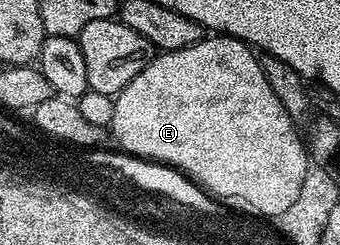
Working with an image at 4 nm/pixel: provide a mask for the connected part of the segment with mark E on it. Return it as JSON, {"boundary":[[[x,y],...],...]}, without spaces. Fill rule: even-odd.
{"boundary":[[[204,36],[196,44],[179,50],[167,50],[159,53],[146,65],[144,72],[136,76],[134,85],[126,86],[114,98],[114,111],[112,112],[112,124],[109,129],[114,133],[118,141],[117,149],[135,158],[143,158],[163,166],[174,167],[182,174],[189,176],[210,194],[226,194],[226,199],[234,202],[234,206],[242,206],[242,210],[262,210],[262,214],[278,214],[278,210],[286,210],[290,202],[294,202],[298,194],[298,182],[304,183],[305,174],[308,169],[308,146],[305,141],[298,139],[298,130],[295,119],[290,117],[287,110],[282,109],[280,100],[276,100],[276,92],[268,85],[264,77],[262,63],[259,55],[249,50],[246,43],[239,38],[228,38],[225,36]]]}

